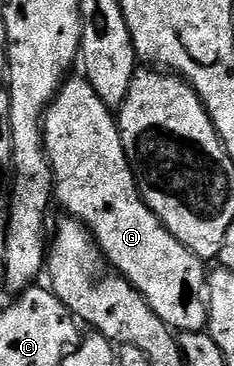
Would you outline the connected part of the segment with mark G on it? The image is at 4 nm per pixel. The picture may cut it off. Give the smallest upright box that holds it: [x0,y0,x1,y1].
[44,77,208,332]

